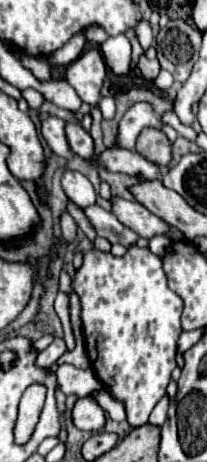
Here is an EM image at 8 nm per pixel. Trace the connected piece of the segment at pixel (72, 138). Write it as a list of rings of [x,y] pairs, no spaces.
[[[68,122],[66,124],[66,138],[70,144],[70,150],[82,158],[92,158],[94,154],[94,142],[90,138],[88,132],[84,132],[84,128],[76,122]]]

